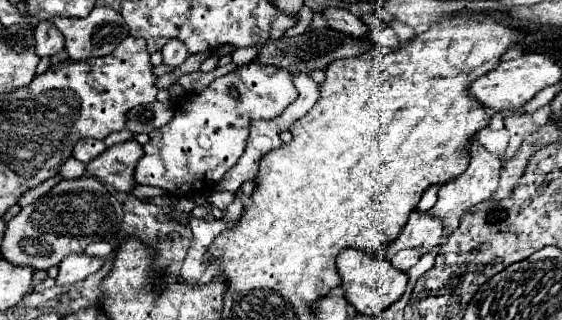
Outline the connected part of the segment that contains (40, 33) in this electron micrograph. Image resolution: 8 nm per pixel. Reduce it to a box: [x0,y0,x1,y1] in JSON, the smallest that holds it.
[36,22,64,56]

